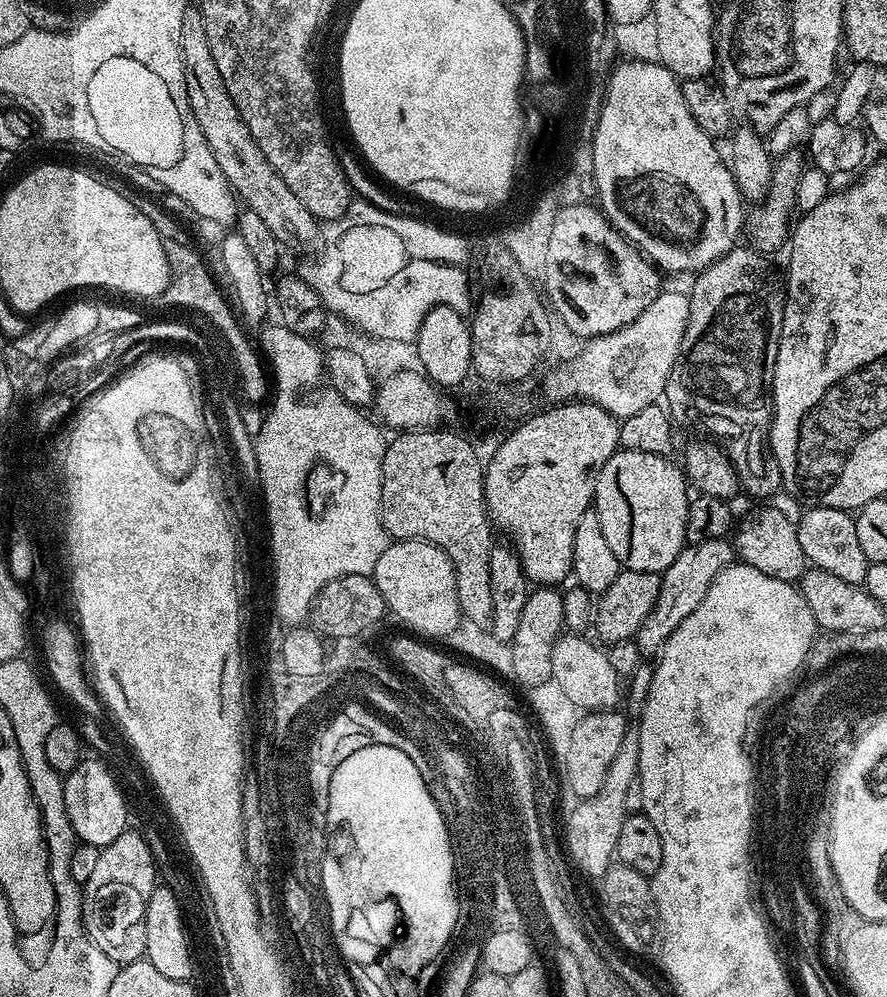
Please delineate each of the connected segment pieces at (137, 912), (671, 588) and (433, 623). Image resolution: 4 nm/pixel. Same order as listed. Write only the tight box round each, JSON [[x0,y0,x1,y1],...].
[[81,830,156,966],[634,538,736,657],[374,540,462,638]]

